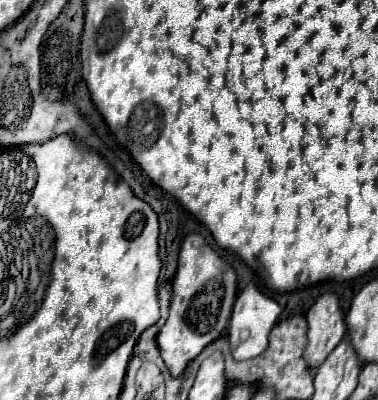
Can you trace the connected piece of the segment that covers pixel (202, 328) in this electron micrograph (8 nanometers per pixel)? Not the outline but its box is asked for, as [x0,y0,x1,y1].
[157,233,237,377]

